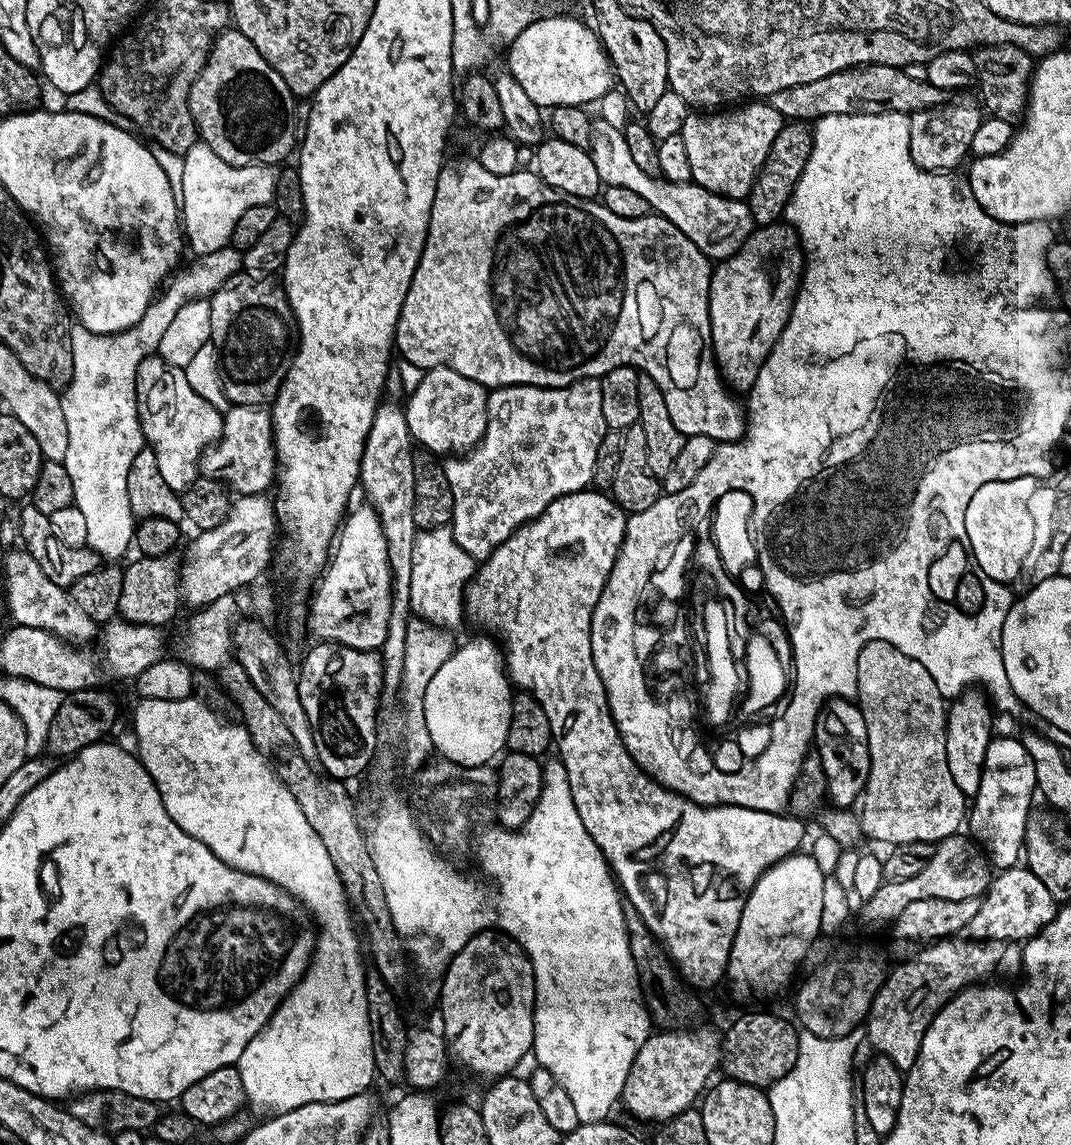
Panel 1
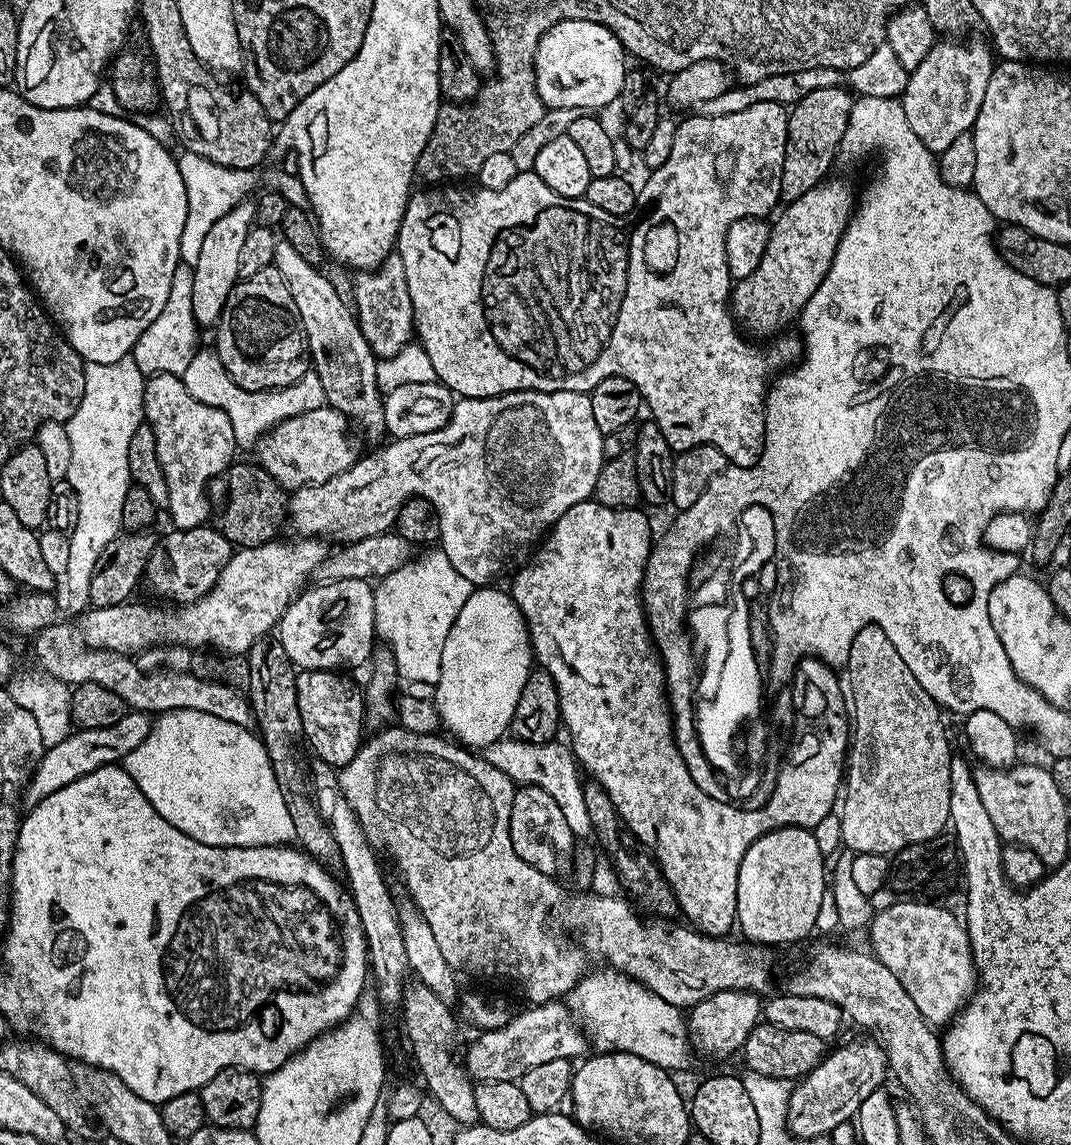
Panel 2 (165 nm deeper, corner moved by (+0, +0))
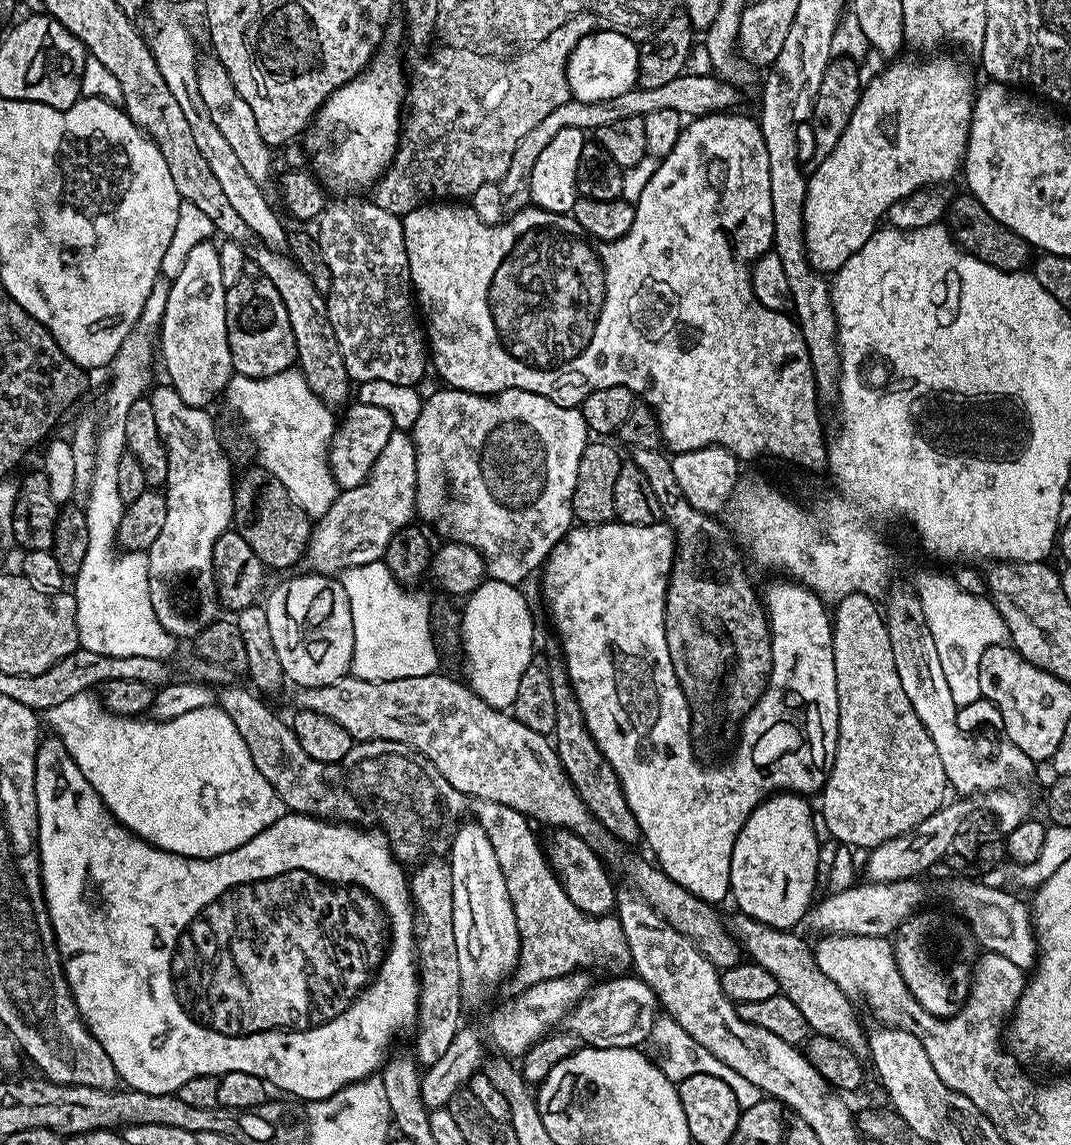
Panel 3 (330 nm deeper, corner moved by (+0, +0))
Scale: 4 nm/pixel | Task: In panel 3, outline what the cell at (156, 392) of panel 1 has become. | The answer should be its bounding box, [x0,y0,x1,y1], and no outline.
[146,386,234,641]

